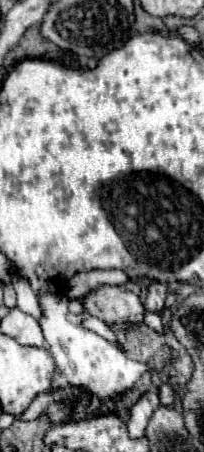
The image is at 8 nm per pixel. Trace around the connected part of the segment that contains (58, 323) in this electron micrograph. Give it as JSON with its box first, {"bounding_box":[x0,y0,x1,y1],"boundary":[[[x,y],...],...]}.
{"bounding_box":[41,294,147,400],"boundary":[[[53,294],[41,296],[41,310],[43,310],[41,330],[43,330],[45,342],[49,344],[47,348],[53,356],[55,366],[65,374],[65,378],[71,386],[83,388],[91,396],[97,396],[101,400],[115,398],[115,396],[129,392],[135,386],[135,382],[141,378],[141,374],[147,370],[147,366],[127,358],[119,348],[109,344],[99,334],[95,334],[83,326],[71,324],[65,318],[67,316],[67,302],[69,300],[63,296],[53,296]]]}

